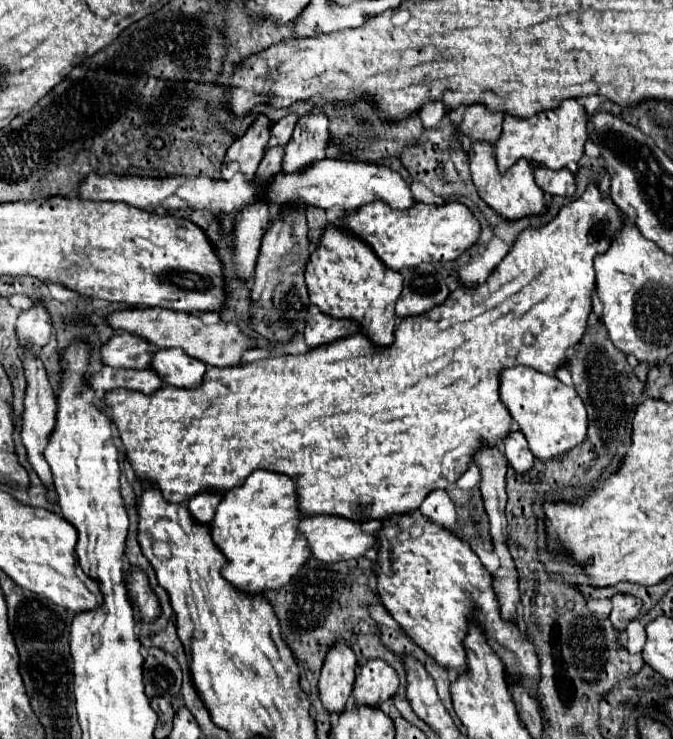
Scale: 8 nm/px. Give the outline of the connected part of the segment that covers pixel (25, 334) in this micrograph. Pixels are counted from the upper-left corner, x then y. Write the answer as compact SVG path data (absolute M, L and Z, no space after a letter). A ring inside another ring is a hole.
M37 303L35 307L23 311L17 319L17 339L19 347L31 347L31 349L41 349L47 345L51 337L51 319L45 307Z

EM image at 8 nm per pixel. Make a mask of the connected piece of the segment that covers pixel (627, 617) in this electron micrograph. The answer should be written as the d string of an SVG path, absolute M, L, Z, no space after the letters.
M615 595L611 601L613 601L613 611L611 611L609 619L615 629L623 631L625 625L639 615L643 603L631 595Z

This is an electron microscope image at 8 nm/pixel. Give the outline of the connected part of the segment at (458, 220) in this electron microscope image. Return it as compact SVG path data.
M377 201L359 207L355 213L347 213L341 219L341 227L367 243L381 263L393 271L429 261L453 261L479 237L479 221L463 203L445 203L441 207L415 203L411 209L399 211Z

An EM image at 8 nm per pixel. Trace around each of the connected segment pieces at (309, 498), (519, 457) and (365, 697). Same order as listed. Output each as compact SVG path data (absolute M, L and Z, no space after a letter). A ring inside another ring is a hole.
M589 185L587 191L573 203L565 205L557 217L539 229L525 229L517 241L513 243L513 249L505 255L505 259L497 265L497 269L489 275L489 279L483 285L477 285L475 289L459 287L455 293L449 293L447 301L439 307L435 307L431 313L423 317L407 317L407 321L397 323L395 341L391 347L379 349L375 347L363 333L351 335L335 345L323 345L323 349L311 349L303 355L283 355L283 357L269 357L261 361L253 361L247 365L233 365L233 367L211 367L203 375L201 387L195 389L175 389L171 385L163 385L151 395L143 395L139 391L127 391L127 389L111 389L105 393L105 409L109 409L109 417L115 423L119 437L123 441L127 461L131 463L135 475L139 481L147 481L147 485L157 487L163 497L169 503L183 503L191 497L213 491L223 493L231 487L239 485L239 475L251 475L255 469L265 469L273 473L283 473L295 481L297 489L297 505L299 511L309 515L337 515L345 517L355 523L363 523L369 519L383 519L391 515L401 515L419 509L423 499L433 489L447 489L453 485L467 469L467 463L475 455L475 449L483 441L495 445L499 443L511 427L511 415L507 413L505 405L499 399L499 373L505 367L515 365L527 365L537 371L543 371L547 375L555 375L557 367L565 363L565 351L579 343L579 337L583 337L587 319L591 315L591 293L595 291L595 271L593 271L593 259L597 253L605 253L611 245L613 231L623 225L623 219L619 217L619 209L611 201L611 197L601 199L601 191L597 185ZM531 333L535 343L525 345L523 335Z
M513 431L505 437L505 455L509 465L517 471L517 473L525 473L533 467L533 453L525 441L525 437L519 431Z
M373 659L363 669L359 669L359 677L355 679L353 687L355 705L367 705L377 709L395 695L397 685L399 679L393 667L389 667L381 659Z

